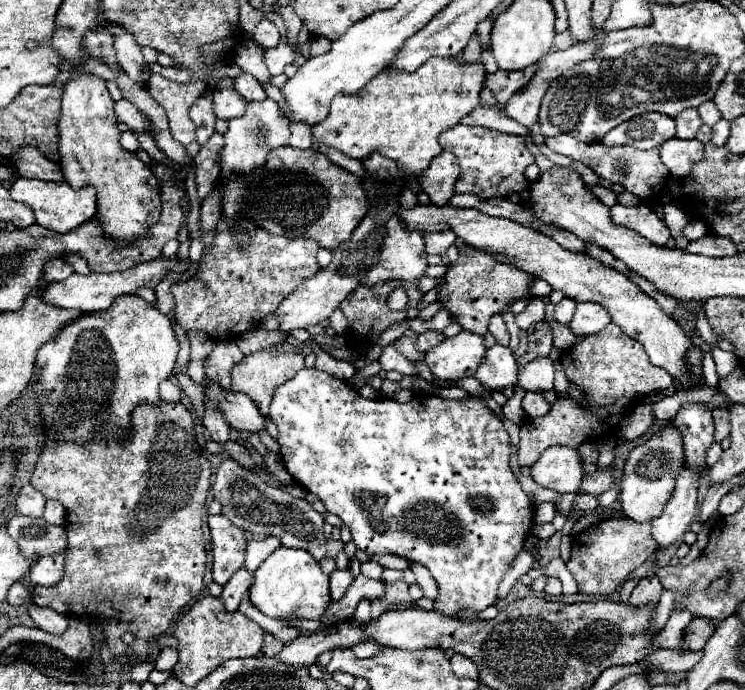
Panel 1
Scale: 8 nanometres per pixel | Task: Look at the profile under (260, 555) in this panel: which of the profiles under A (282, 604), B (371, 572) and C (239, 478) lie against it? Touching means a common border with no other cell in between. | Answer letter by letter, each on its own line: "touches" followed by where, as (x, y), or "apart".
A: touches (265, 560)
B: apart
C: touches (271, 535)

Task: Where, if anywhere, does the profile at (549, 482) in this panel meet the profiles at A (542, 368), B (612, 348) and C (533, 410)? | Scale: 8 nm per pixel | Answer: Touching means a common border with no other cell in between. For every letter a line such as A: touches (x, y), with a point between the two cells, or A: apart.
A: apart
B: touches (552, 446)
C: apart

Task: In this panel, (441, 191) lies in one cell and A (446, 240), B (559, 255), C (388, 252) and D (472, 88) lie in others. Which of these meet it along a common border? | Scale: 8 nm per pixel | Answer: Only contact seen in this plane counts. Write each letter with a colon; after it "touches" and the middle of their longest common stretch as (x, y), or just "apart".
A: apart
B: touches (439, 205)
C: apart
D: touches (429, 163)

